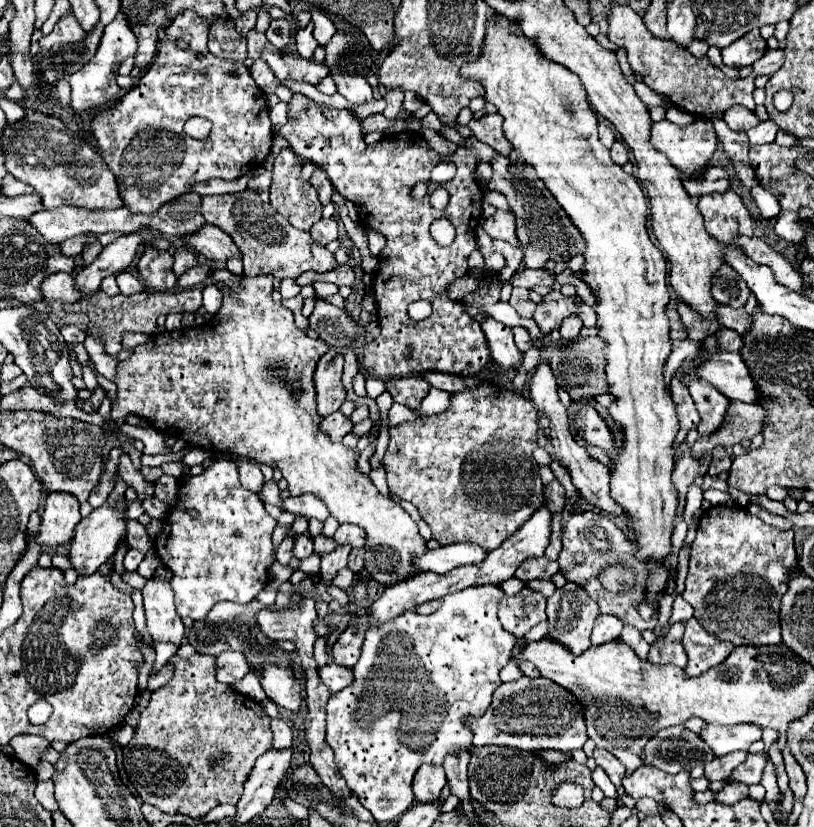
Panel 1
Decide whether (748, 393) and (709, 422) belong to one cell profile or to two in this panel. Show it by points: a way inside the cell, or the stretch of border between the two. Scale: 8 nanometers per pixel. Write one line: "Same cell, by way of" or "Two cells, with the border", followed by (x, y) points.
Two cells, with the border (694, 375), (713, 384), (731, 401)

